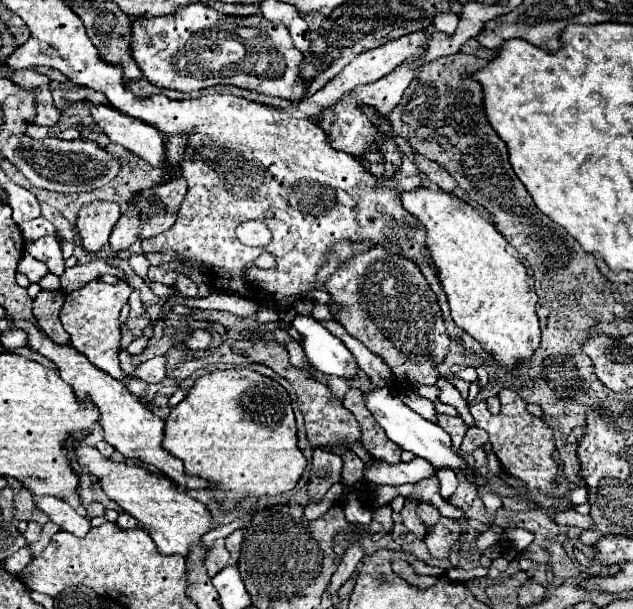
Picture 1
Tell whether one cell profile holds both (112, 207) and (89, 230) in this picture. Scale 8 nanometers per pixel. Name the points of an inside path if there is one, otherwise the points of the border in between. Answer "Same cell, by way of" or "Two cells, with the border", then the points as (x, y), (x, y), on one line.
Same cell, by way of (108, 219)

